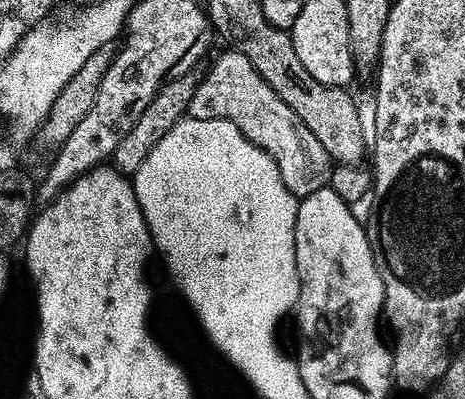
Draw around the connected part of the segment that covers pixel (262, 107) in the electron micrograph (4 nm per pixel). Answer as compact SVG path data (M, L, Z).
M236 51L221 53L213 61L213 66L198 80L195 93L191 95L188 116L195 119L227 118L251 143L255 143L279 167L283 183L291 190L294 197L300 199L315 191L326 188L329 184L331 162L323 143L307 131L307 127L287 107L275 91L251 67L251 59Z

